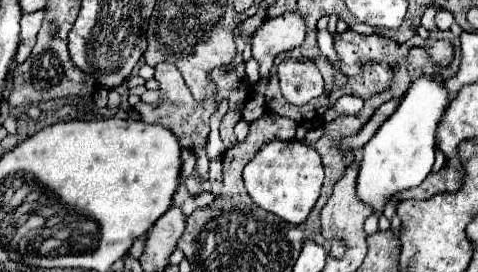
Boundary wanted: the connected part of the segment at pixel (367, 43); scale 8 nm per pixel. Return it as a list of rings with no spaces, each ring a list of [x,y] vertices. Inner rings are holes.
[[[345,30],[341,34],[337,32],[333,44],[335,44],[335,52],[339,56],[339,66],[349,76],[355,76],[357,72],[361,72],[359,58],[385,60],[387,64],[393,66],[409,52],[407,44],[399,44],[391,38],[363,36],[353,30]]]

